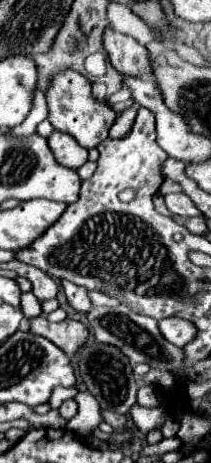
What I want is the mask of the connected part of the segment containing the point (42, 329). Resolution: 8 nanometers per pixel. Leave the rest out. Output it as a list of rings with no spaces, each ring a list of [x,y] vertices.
[[[43,315],[31,321],[31,333],[51,339],[51,343],[63,349],[69,357],[73,357],[89,337],[89,329],[81,321],[65,319],[61,323],[49,323]]]

